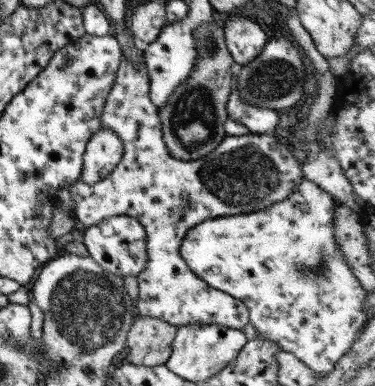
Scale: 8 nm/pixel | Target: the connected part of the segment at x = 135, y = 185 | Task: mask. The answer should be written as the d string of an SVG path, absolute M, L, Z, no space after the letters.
M121 53L121 61L115 71L114 83L109 89L100 115L101 128L113 131L122 142L122 155L116 167L102 180L90 185L79 179L67 187L70 201L74 203L72 217L78 230L100 223L108 217L126 215L135 217L145 230L145 252L148 259L137 280L137 298L134 300L137 316L156 318L172 326L182 325L222 325L228 329L241 330L249 323L248 310L231 295L212 289L202 279L188 270L188 266L179 253L188 229L213 217L239 215L258 212L270 208L270 205L284 201L292 193L295 185L303 180L301 164L290 154L287 146L279 142L274 135L242 134L226 136L204 157L184 161L170 157L161 138L161 123L157 109L148 97L149 79L145 66L133 66Z

